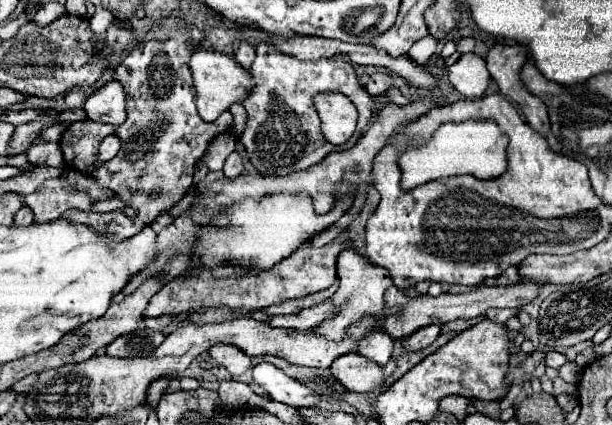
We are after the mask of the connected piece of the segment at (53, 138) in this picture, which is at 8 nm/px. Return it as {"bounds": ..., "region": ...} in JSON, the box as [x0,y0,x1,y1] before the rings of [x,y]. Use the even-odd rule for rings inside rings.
{"bounds":[41,124,65,142],"region":[[[53,124],[53,126],[45,128],[45,130],[41,130],[41,138],[43,138],[45,142],[59,142],[63,130],[65,130],[65,126],[61,126],[61,124]]]}

